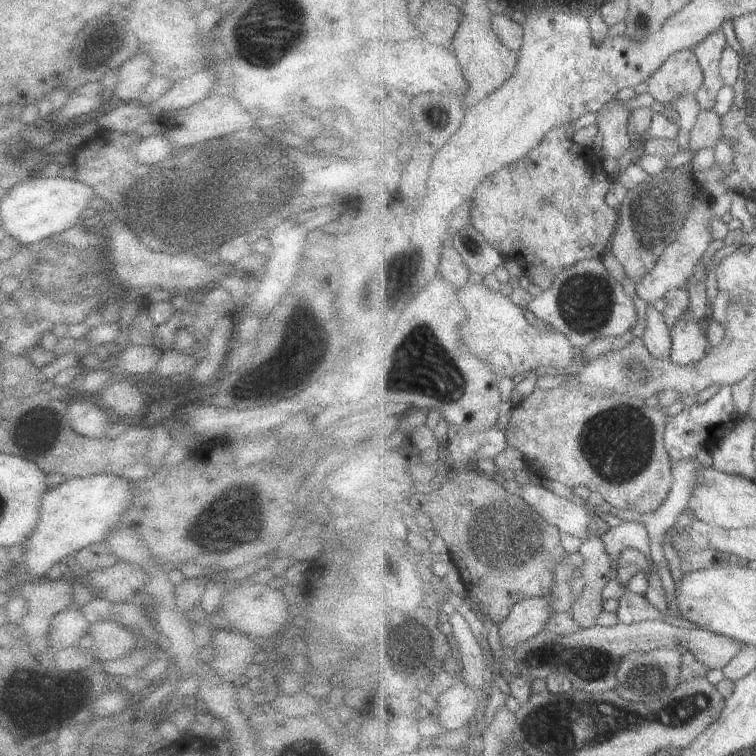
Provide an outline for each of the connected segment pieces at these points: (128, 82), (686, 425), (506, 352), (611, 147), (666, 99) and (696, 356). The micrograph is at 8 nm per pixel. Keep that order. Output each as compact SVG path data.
M138 52L134 58L124 62L119 69L117 86L113 96L122 102L130 102L142 94L152 80L152 60Z
M732 385L722 387L715 397L708 399L705 403L696 403L691 407L686 407L680 414L673 417L668 416L668 418L666 444L674 464L696 458L702 448L712 448L714 444L732 435L746 422L746 418L754 419L750 416L750 408L747 414L742 414L738 406L734 405Z
M478 283L466 290L468 298L468 322L470 334L466 338L466 344L470 350L480 356L484 362L488 362L498 376L518 376L518 372L528 372L528 370L538 370L540 366L554 366L554 368L566 368L568 364L574 362L576 350L572 340L567 334L556 332L556 330L540 330L532 326L526 317L526 309L520 308L518 304L511 301L510 296L501 292L492 292L488 286Z
M614 100L596 114L596 128L603 133L607 158L620 160L632 148L634 142L629 133L629 122L633 112L626 102Z
M684 49L672 55L650 79L647 80L649 92L652 93L656 100L666 106L670 106L673 100L676 100L684 93L697 93L703 86L705 79L705 70L700 64L699 56L695 49Z
M685 314L672 329L671 359L679 365L699 364L713 347L706 328L706 322L689 319Z

